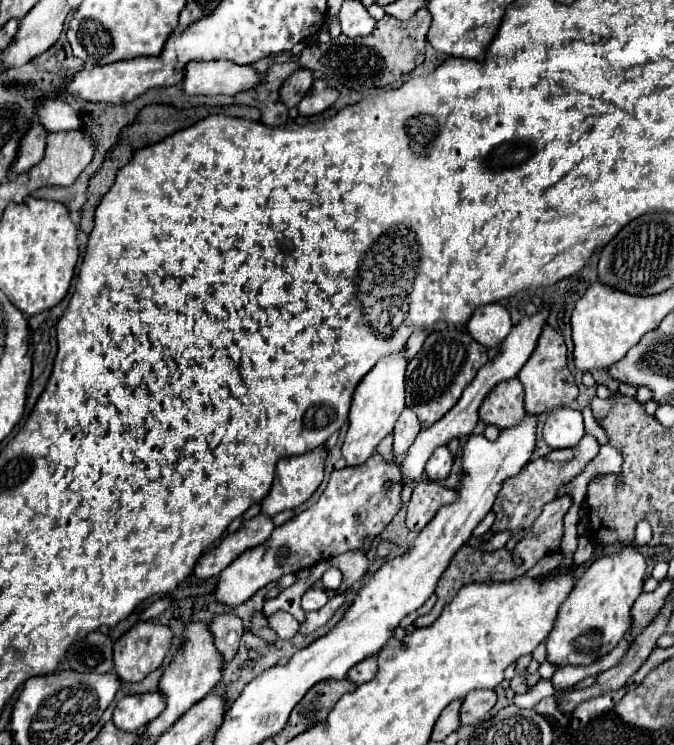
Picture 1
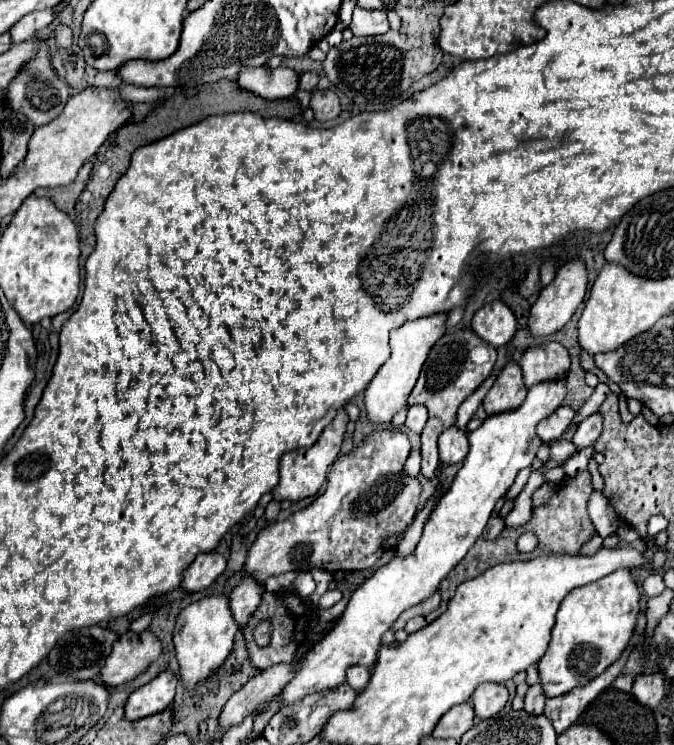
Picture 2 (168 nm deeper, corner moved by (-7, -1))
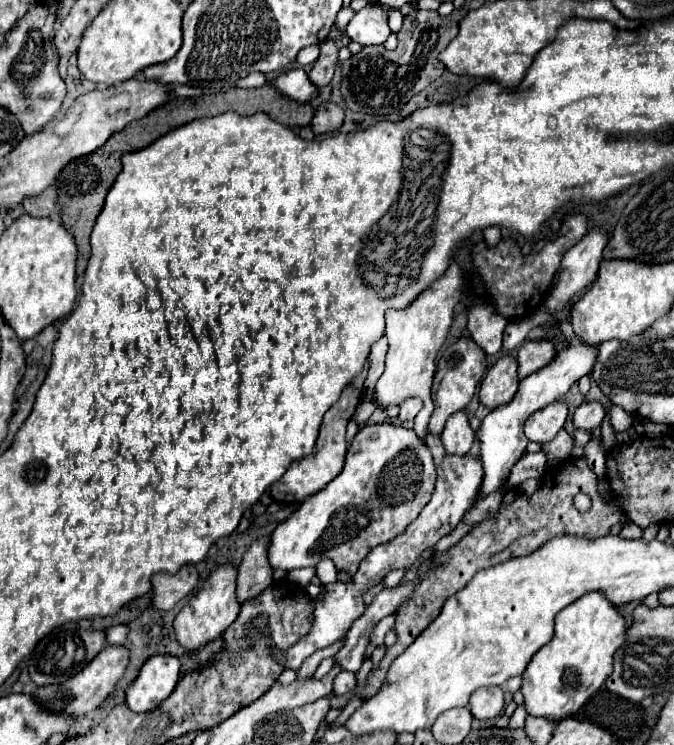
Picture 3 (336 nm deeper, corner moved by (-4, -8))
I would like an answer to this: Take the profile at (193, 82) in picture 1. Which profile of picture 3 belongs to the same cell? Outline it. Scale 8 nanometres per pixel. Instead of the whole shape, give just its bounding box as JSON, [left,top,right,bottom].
[270,69,318,101]

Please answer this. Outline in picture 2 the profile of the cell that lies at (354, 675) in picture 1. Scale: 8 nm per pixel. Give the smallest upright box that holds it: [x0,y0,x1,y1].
[347,666,371,692]

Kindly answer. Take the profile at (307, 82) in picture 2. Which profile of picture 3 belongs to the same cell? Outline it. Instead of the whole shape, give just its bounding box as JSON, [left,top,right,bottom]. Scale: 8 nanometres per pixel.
[308,39,338,87]

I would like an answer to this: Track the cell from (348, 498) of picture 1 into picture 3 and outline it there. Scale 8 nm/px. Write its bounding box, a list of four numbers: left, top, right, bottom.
[268,423,436,575]

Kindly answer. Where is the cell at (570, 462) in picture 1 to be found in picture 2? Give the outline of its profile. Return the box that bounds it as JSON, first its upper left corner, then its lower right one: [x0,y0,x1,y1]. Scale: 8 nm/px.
[571,414,603,450]

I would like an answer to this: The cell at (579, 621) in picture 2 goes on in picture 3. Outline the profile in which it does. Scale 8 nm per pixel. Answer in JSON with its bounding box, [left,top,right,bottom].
[522,593,624,721]

